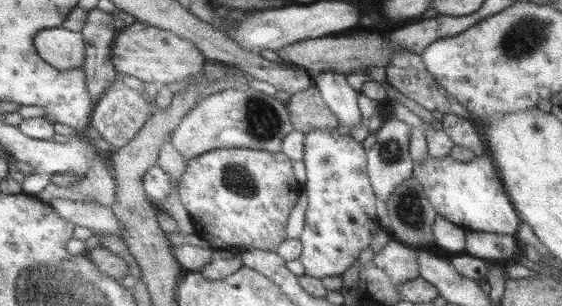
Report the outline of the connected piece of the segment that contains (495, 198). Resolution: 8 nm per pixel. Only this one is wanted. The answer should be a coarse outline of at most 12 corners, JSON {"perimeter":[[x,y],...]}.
{"perimeter":[[488,152],[413,164],[437,217],[465,232],[517,234]]}

